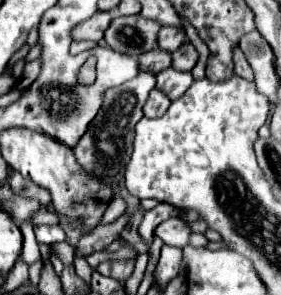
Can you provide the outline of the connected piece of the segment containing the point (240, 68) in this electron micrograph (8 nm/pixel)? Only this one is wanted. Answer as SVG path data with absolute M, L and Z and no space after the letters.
M238 46L234 48L234 74L242 76L246 80L252 80L254 78L252 70L250 70L250 64L246 62L246 58L244 58L244 54L242 54L242 50Z

